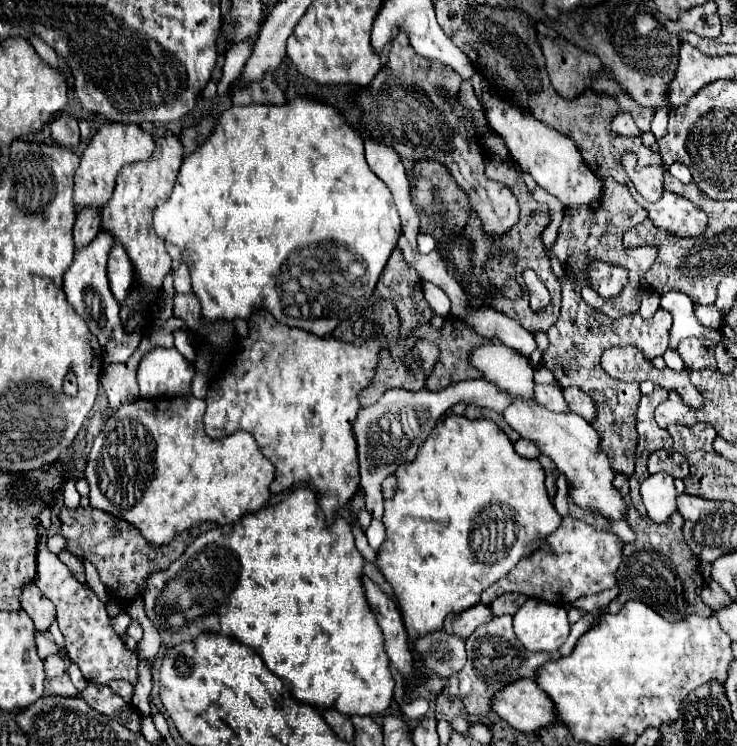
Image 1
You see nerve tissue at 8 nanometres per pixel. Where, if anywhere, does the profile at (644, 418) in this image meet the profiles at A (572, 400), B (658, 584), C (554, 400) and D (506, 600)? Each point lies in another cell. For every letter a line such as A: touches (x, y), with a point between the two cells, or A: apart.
A: apart
B: touches (637, 509)
C: apart
D: apart

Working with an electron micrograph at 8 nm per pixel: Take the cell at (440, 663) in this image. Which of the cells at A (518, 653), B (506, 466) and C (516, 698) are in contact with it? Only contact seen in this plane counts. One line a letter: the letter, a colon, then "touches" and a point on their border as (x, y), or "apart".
A: touches (466, 655)
B: touches (426, 634)
C: apart

